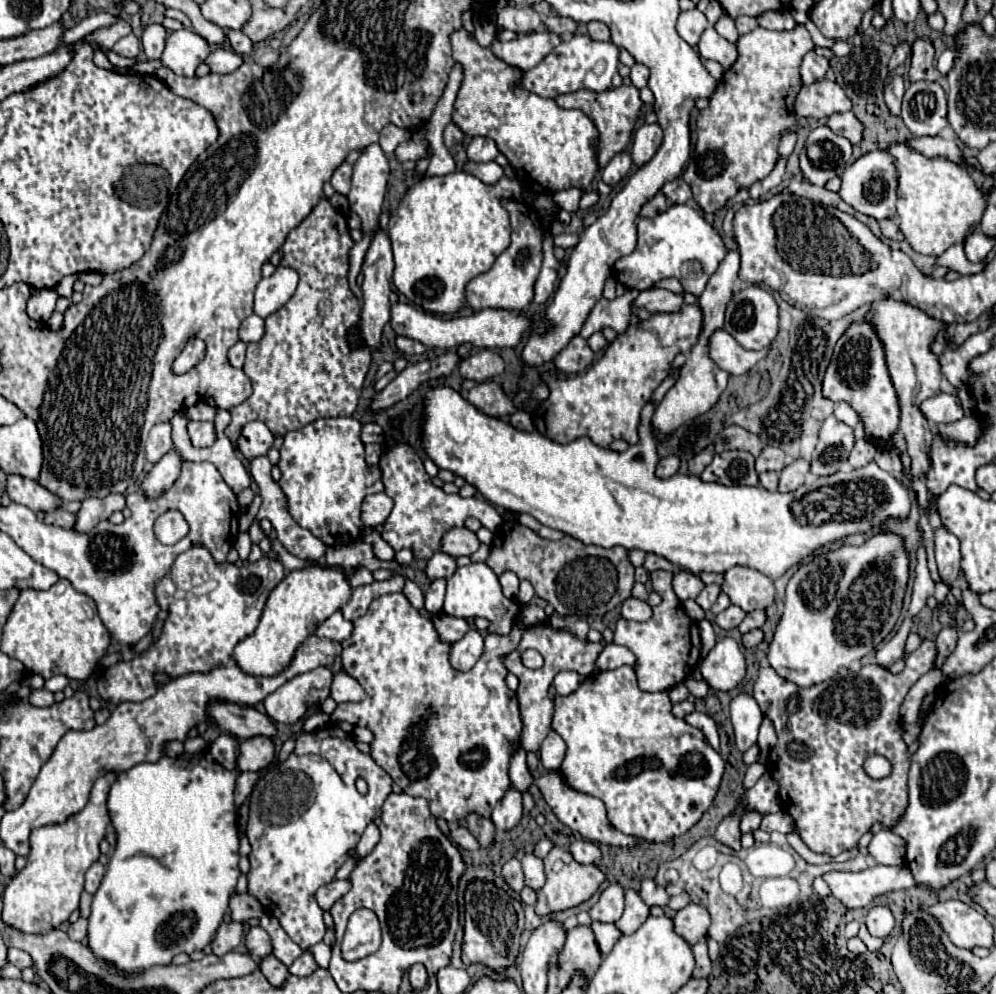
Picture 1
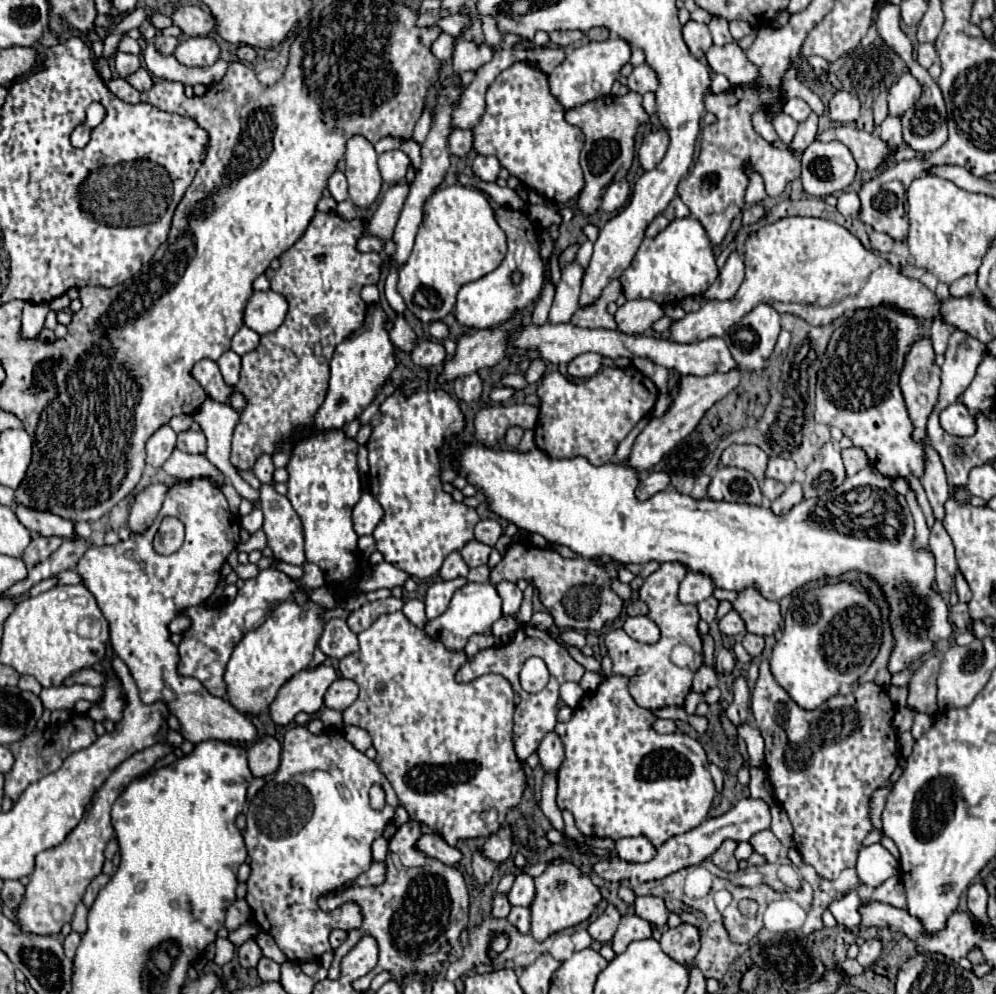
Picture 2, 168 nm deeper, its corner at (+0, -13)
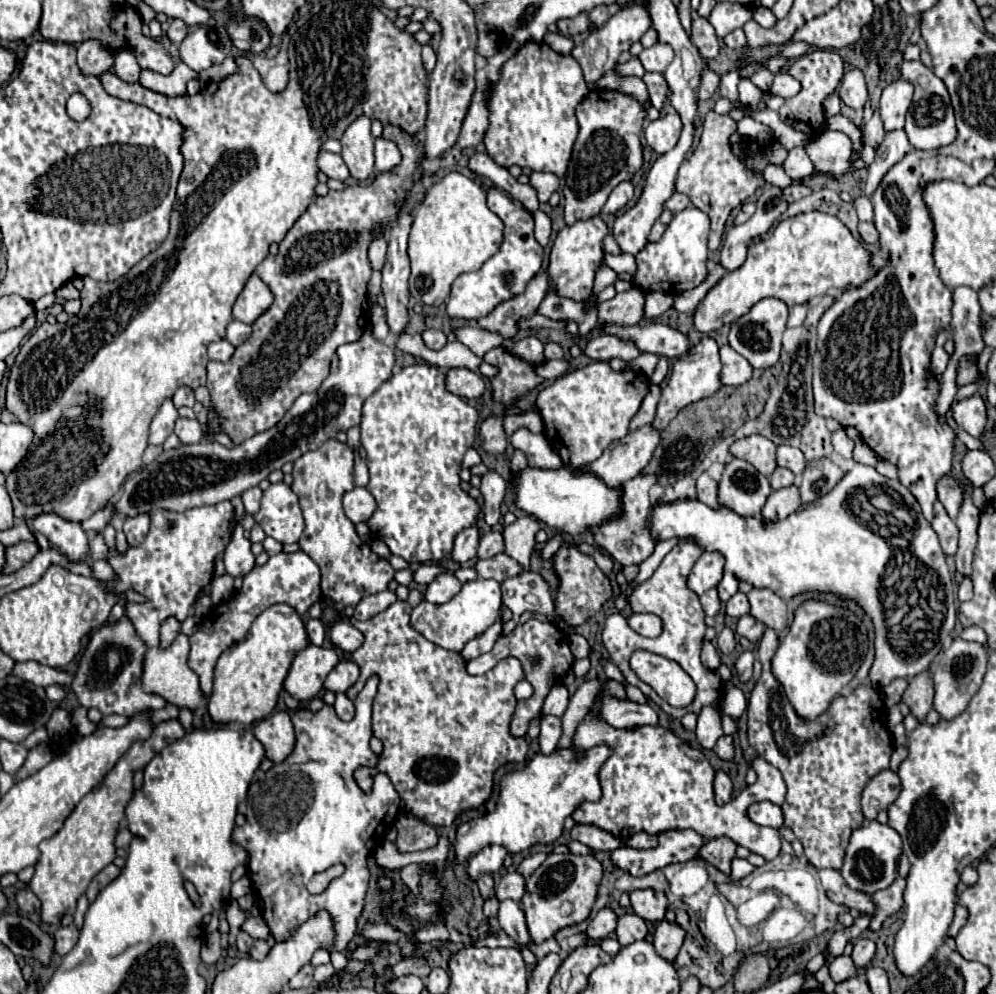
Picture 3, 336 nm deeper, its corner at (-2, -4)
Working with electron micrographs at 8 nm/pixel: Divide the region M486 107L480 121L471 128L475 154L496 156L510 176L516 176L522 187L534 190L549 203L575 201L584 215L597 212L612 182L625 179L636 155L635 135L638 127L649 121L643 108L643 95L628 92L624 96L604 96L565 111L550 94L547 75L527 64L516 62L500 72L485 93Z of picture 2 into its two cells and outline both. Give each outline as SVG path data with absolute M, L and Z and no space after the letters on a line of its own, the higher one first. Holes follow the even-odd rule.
M526 62L511 64L488 86L485 101L484 115L471 128L472 151L496 156L524 189L534 190L549 203L576 201L586 185L580 162L584 132L566 122L564 107L550 94L547 75Z
M630 91L624 96L608 95L576 106L565 111L565 119L584 132L585 144L580 162L586 185L575 202L578 209L587 216L600 209L604 193L612 182L625 179L636 155L636 130L649 121L649 115L643 108L643 95Z

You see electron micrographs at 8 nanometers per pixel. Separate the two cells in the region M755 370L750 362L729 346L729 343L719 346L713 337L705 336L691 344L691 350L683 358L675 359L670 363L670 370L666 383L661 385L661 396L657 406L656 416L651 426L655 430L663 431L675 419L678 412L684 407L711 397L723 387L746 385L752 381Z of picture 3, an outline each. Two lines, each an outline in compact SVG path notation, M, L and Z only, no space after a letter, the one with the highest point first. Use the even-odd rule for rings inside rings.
M705 336L691 344L691 350L683 358L675 359L670 363L670 370L666 383L661 385L661 396L657 406L656 416L651 426L655 430L663 431L675 419L678 412L684 407L711 397L723 387L721 383L722 362L719 355L719 345L713 337Z
M729 343L719 346L722 362L721 383L725 386L741 386L752 381L755 370L750 362L729 346Z

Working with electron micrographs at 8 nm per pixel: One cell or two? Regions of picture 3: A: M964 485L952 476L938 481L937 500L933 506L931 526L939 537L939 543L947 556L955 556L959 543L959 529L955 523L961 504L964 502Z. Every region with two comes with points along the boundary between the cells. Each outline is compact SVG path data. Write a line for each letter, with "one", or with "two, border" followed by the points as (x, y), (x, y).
A: two, border (937, 499), (947, 514), (954, 520)

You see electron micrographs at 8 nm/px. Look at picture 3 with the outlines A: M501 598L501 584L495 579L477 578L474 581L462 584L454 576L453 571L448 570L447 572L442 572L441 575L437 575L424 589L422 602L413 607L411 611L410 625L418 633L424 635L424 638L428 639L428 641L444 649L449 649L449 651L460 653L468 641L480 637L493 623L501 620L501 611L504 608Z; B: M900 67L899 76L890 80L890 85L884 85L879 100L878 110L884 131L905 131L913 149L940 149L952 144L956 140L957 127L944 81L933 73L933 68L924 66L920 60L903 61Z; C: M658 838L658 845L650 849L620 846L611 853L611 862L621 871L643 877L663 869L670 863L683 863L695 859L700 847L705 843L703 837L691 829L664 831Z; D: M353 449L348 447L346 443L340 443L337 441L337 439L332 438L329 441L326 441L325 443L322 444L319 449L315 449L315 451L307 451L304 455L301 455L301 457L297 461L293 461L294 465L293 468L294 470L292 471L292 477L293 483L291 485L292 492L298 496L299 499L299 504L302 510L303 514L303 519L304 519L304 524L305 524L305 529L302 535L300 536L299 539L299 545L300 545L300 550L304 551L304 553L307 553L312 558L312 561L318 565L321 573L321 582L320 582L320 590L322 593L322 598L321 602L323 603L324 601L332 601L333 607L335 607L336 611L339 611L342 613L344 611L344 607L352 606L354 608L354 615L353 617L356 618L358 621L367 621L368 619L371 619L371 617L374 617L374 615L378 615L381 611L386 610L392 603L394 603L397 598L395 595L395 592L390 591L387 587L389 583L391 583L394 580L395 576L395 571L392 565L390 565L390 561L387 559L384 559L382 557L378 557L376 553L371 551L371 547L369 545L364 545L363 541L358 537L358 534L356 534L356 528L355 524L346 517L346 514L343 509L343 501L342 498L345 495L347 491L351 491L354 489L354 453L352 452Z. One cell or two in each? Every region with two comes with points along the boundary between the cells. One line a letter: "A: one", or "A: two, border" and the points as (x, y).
A: two, border (463, 584), (446, 602), (434, 603), (425, 598), (423, 599)
B: two, border (899, 76), (913, 87), (911, 104), (905, 114), (903, 129)
C: one
D: two, border (386, 588), (364, 596), (354, 606)

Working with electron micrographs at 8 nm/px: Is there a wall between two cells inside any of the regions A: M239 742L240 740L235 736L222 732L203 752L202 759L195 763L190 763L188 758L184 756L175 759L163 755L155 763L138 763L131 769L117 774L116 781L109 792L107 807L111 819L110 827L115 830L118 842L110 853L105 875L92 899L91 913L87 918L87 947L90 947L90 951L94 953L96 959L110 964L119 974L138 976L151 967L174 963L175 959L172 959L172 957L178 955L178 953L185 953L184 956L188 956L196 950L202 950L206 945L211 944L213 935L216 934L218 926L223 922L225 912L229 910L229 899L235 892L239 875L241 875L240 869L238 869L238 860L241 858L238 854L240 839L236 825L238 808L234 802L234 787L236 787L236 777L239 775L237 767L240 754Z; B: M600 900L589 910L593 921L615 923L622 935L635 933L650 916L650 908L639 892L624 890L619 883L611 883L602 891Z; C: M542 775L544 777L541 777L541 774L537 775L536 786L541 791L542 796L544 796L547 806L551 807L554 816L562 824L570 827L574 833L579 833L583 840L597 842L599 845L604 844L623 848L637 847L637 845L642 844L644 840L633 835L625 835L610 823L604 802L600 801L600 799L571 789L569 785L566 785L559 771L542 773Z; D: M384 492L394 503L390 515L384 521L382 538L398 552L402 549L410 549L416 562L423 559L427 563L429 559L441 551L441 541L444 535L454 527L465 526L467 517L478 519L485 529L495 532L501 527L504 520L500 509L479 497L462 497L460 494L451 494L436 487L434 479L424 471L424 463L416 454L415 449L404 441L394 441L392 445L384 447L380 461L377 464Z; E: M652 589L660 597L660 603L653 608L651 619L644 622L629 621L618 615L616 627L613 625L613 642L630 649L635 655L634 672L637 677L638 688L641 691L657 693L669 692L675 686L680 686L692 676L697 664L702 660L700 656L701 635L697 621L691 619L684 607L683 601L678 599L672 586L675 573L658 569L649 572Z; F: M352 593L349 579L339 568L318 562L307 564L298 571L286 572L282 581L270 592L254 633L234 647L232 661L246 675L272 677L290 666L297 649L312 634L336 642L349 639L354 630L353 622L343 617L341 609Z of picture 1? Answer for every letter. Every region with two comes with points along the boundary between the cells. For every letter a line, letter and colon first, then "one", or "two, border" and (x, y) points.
A: one
B: two, border (625, 890), (623, 911), (615, 923)
C: one
D: one
E: one
F: two, border (340, 610), (332, 612), (315, 629), (315, 633)

